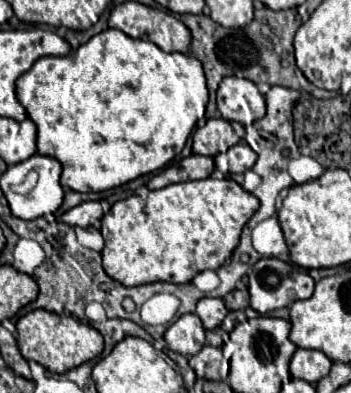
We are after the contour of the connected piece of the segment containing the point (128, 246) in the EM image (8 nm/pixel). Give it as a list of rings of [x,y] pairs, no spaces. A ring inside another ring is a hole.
[[[195,180],[169,184],[145,198],[131,196],[113,204],[103,216],[103,268],[123,286],[149,282],[185,284],[203,270],[217,270],[237,248],[243,226],[259,208],[259,200],[235,180]]]

